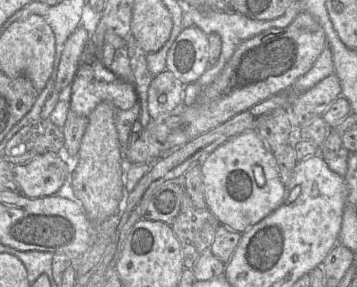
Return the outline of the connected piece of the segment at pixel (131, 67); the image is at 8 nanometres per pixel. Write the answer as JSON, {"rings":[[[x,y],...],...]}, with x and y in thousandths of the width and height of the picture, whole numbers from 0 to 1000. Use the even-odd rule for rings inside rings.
{"rings":[[[300,118],[294,125],[291,157],[280,181],[280,213],[300,240],[311,244],[331,268],[367,289],[378,303],[395,383],[389,425],[401,446],[409,446],[420,425],[420,397],[415,387],[415,310],[431,272],[431,261],[415,240],[409,202],[412,188],[398,174],[373,125],[353,125],[347,132],[325,118]]]}

